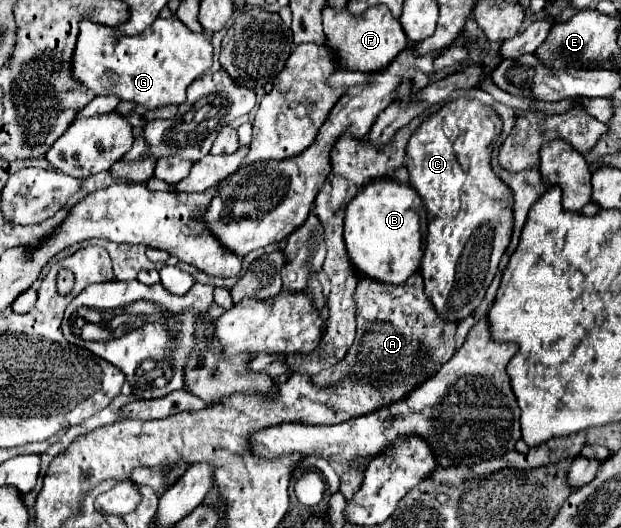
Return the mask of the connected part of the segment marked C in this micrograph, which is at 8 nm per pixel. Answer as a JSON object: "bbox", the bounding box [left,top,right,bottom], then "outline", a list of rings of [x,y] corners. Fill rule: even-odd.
{"bbox":[405,98,513,322],"outline":[[[459,98],[459,100],[447,102],[437,114],[433,114],[431,118],[427,118],[415,130],[415,134],[413,134],[413,138],[409,140],[409,146],[407,146],[405,166],[409,170],[409,184],[421,196],[421,200],[425,204],[425,210],[427,210],[427,222],[429,222],[429,226],[427,226],[427,240],[425,240],[425,254],[423,254],[423,260],[421,260],[421,276],[423,276],[427,298],[431,300],[431,304],[437,310],[437,314],[445,322],[461,322],[461,320],[465,320],[467,316],[471,316],[475,312],[475,308],[481,304],[481,300],[483,300],[483,296],[485,296],[485,292],[487,292],[487,288],[489,288],[489,284],[491,284],[491,280],[493,280],[493,276],[497,272],[499,260],[501,260],[501,256],[507,250],[509,240],[511,240],[511,230],[513,230],[513,196],[509,194],[509,188],[491,170],[491,146],[497,140],[499,132],[501,132],[501,118],[497,116],[497,112],[491,106],[485,106],[479,100]]]}

